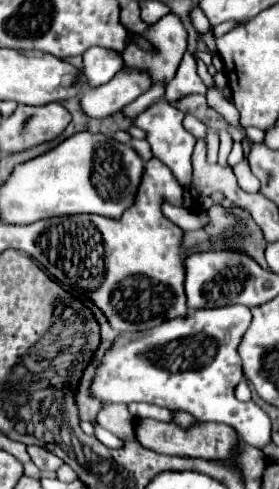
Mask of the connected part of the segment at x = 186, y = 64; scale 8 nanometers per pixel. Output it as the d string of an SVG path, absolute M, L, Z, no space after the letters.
M184 52L184 58L176 70L176 76L166 84L166 100L174 102L188 94L206 94L202 78L196 72L196 58L190 52Z

